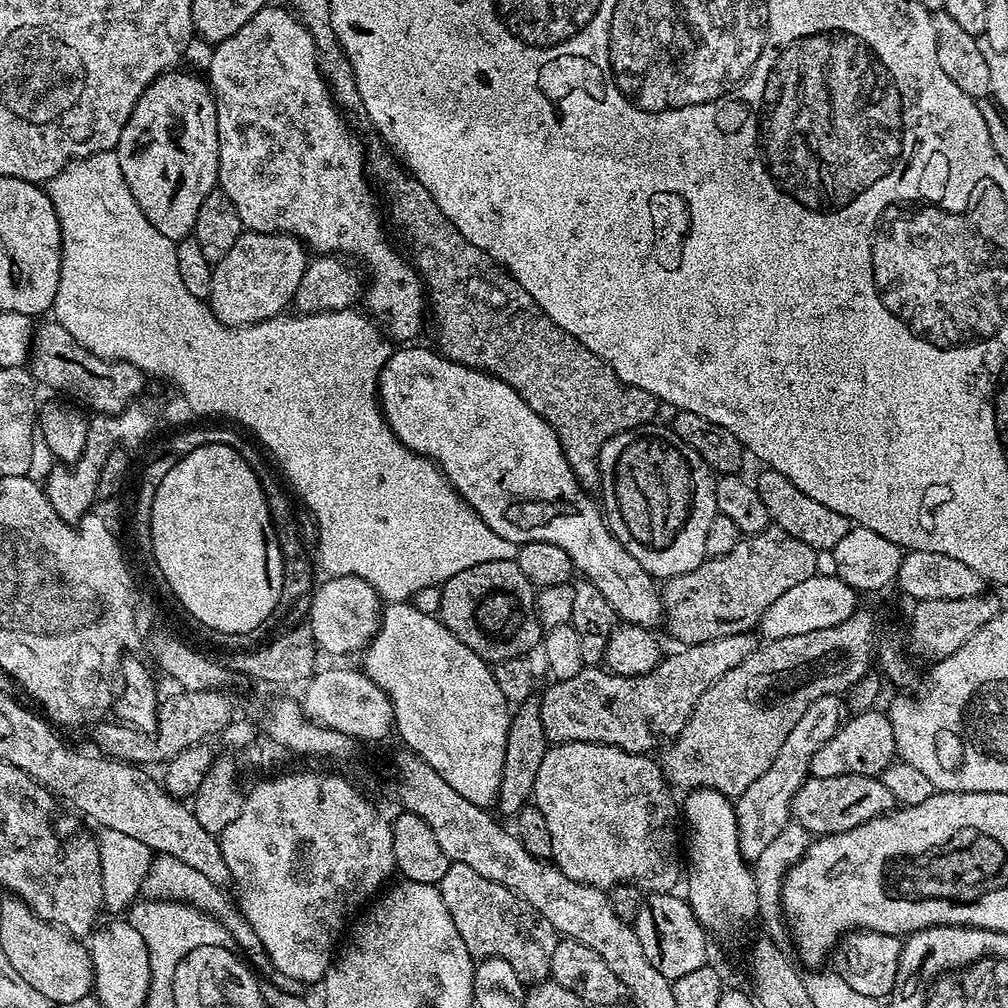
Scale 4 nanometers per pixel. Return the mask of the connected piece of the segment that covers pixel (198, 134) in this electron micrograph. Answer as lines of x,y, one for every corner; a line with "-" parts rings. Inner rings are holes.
169,70
160,75
153,84
144,92
142,98
138,98
138,102
134,106
134,110
130,114
128,124
122,130
122,138
115,146
116,157
118,158
118,166
122,166
122,174
126,178
126,186
130,186
130,194
134,194
134,198
138,202
138,206
142,210
142,214
146,214
146,218
160,233
166,238
170,238
173,242
183,240
185,236
193,235
196,219
198,218
198,206
202,206
202,198
206,198
206,194
210,194
218,184
218,122
216,121
216,100
212,96
211,87
207,79
195,76
192,72
180,72
181,70

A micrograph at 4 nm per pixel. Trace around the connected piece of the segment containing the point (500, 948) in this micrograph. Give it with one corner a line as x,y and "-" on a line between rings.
449,863
446,874
442,874
439,885
442,902
462,934
462,942
473,958
501,956
514,966
514,970
525,982
549,979
554,958
554,946
558,933
546,918
542,918
517,892
511,892
490,878
482,878
465,864

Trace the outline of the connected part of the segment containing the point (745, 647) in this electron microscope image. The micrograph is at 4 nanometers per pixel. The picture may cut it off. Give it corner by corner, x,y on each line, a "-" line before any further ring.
748,632
730,634
726,638
714,638
710,642
689,644
681,647
681,652
672,652
665,655
650,670
641,676
616,676
603,666
586,666
574,678
566,678
549,683
549,688
539,697
541,706
542,726
545,727
547,739
562,744
586,742
587,744
613,744
615,748
622,748
627,752
640,755
652,752
649,742
657,743
658,735
675,738
686,726
698,698
710,690
710,686
722,674
734,670
750,654
756,651
758,640

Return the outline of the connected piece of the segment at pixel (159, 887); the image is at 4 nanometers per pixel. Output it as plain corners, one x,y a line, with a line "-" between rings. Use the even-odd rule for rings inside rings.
157,855
149,867
149,872
145,876
143,891
154,900
177,900
184,904
193,904
196,908
204,911
208,915
215,917
222,926
226,926
228,932
232,935
232,944
246,957
247,963
261,977
268,978
276,972
274,962
266,954
266,946
254,934
250,922
240,913
239,907
235,903
228,901
228,896
221,885
210,882
209,878
194,870
191,866
186,866
185,862
179,861
168,855

